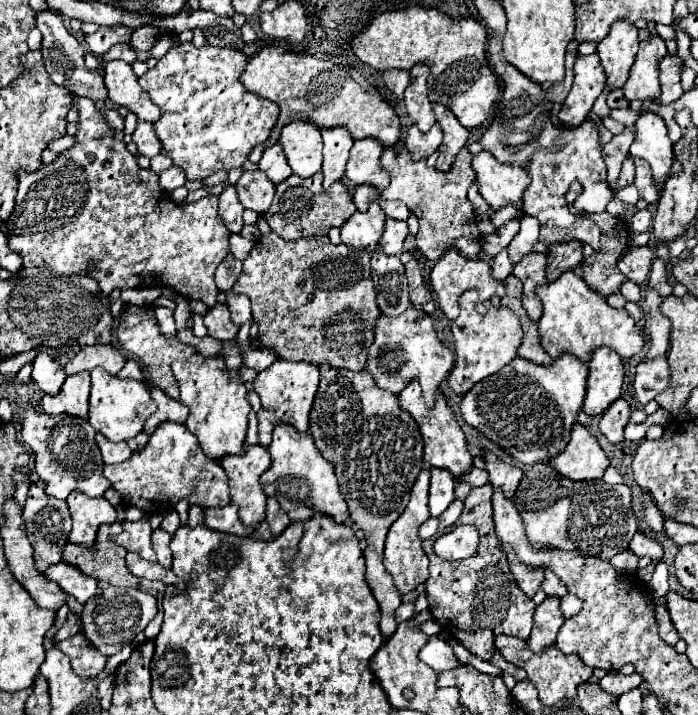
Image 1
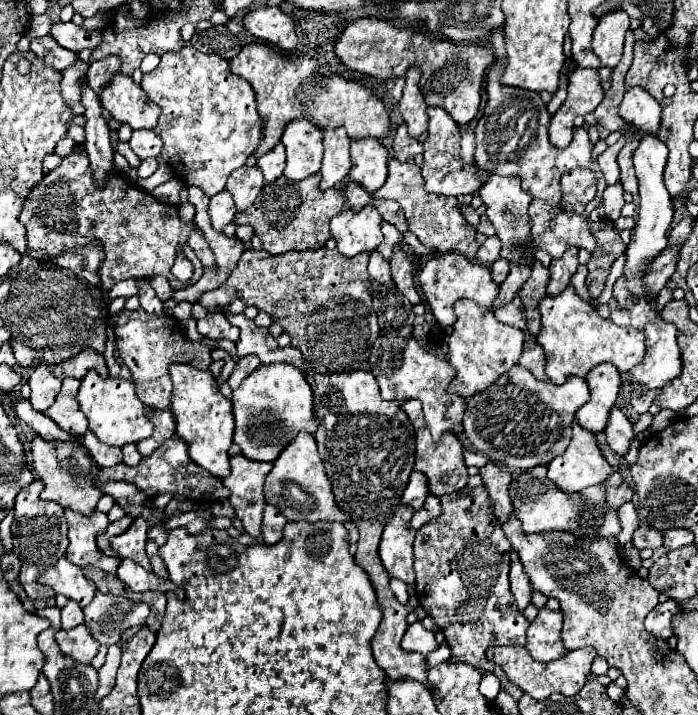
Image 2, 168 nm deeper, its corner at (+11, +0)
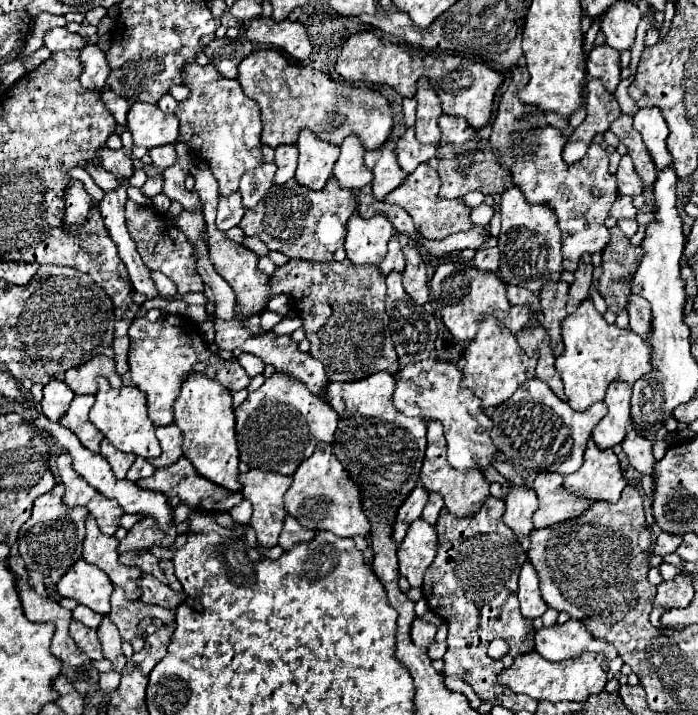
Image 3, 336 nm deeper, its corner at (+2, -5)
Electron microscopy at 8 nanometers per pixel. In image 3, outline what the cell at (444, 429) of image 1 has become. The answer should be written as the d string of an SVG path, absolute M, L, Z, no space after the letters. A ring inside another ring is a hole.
M427 421L427 453L425 453L425 461L421 467L421 483L425 489L435 491L445 499L445 507L449 509L449 513L457 517L473 515L483 505L481 501L485 501L485 497L489 495L489 483L485 481L479 469L465 469L465 473L461 473L459 469L453 469L447 461L445 451L447 449L445 449L443 425L439 421Z

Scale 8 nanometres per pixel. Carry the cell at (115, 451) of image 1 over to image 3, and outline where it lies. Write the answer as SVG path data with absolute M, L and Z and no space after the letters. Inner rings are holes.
M107 439L101 441L101 455L109 461L113 473L117 479L123 479L131 467L131 463L135 461L133 453L121 453L119 449L115 449Z

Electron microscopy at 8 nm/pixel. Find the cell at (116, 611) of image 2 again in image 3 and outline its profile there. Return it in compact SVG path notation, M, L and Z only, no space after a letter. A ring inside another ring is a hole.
M109 615L103 617L101 625L97 627L97 635L99 635L99 641L101 641L101 645L103 645L105 657L113 661L115 671L121 671L121 669L125 667L127 659L125 659L125 655L123 655L123 651L121 651L121 637L119 637L119 633L117 633L117 627L113 625L113 621L111 621Z

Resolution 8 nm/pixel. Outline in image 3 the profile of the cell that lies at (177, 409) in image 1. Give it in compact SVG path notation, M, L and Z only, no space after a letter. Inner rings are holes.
M171 423L171 425L165 425L165 427L157 427L155 431L157 431L157 439L161 443L163 453L159 457L151 457L147 461L153 467L165 467L165 465L175 463L183 455L183 451L181 451L181 441L183 441L181 429L175 423Z

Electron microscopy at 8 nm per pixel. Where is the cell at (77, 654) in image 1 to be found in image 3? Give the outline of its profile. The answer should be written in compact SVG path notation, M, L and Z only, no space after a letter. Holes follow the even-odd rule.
M71 621L71 637L77 643L77 647L89 657L89 659L103 659L103 649L97 639L97 631L85 627L79 621Z

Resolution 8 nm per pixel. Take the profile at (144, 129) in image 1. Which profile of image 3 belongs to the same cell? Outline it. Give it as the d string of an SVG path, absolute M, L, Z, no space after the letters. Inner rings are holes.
M159 145L159 147L153 147L153 149L149 149L149 155L151 155L153 165L159 167L159 169L167 169L177 159L175 145Z

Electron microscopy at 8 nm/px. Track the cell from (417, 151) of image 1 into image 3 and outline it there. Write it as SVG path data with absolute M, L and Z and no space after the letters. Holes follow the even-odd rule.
M409 127L405 131L405 135L399 137L395 153L399 157L401 169L407 171L407 173L413 173L419 163L425 163L425 161L429 161L431 157L437 155L437 147L439 145L423 145L423 143L419 143L415 139L415 127Z

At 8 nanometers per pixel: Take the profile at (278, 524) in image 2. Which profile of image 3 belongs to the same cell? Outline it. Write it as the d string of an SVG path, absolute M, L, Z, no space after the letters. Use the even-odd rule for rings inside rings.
M287 515L285 521L283 521L283 531L281 531L281 537L279 537L279 545L283 547L283 551L289 551L297 543L311 541L313 535L315 535L315 531L309 531L305 527L301 527L295 517Z

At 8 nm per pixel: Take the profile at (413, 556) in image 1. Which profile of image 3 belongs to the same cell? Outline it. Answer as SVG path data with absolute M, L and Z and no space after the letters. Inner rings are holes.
M415 519L397 549L399 573L407 577L411 587L423 585L423 573L437 553L437 533L433 525L423 519Z

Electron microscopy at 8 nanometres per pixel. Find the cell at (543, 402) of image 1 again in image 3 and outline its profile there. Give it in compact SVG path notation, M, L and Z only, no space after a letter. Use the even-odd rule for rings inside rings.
M533 377L509 397L509 401L497 405L491 411L491 441L497 445L497 451L503 457L521 469L527 471L555 471L561 475L569 475L577 471L583 463L583 451L587 439L591 437L591 429L601 421L607 413L605 401L593 403L585 411L575 411L567 401L561 401L547 383Z

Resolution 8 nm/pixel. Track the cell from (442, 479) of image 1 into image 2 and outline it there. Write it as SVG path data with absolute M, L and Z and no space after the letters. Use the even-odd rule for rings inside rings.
M412 472L410 482L408 482L408 486L404 490L404 496L402 496L402 504L418 510L424 504L426 496L428 496L428 482L424 480L424 474L422 472Z

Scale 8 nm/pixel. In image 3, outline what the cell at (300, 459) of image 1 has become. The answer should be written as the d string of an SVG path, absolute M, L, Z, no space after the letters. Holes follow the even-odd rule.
M317 445L313 455L297 467L283 501L287 515L297 517L297 521L301 521L307 529L327 529L339 537L365 537L369 533L369 519L361 511L361 495L357 485L347 477L347 471L333 455L331 445Z

